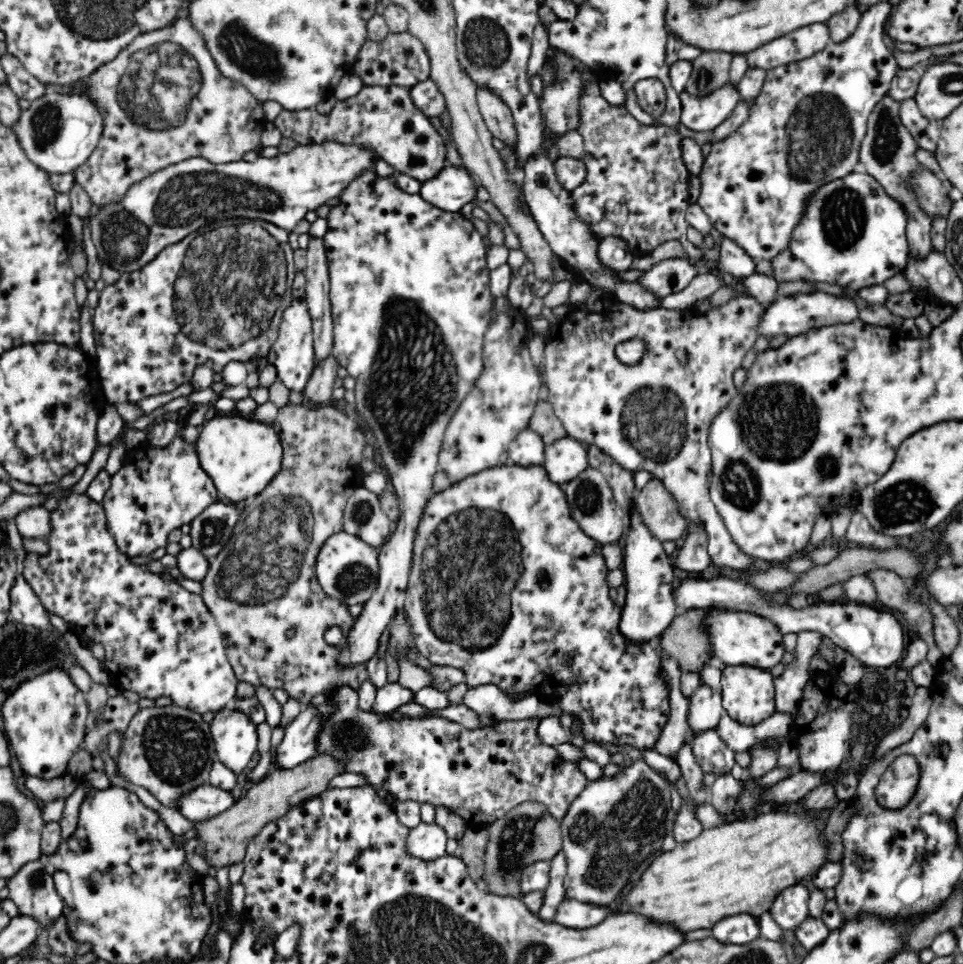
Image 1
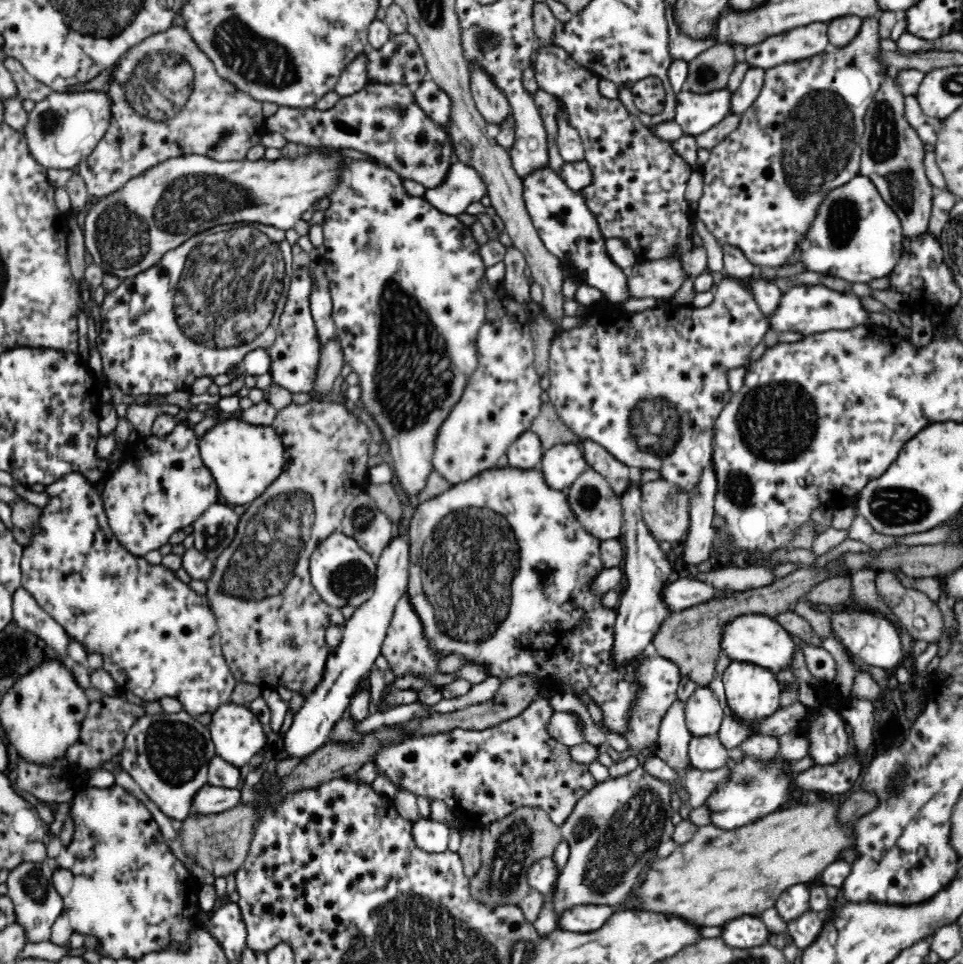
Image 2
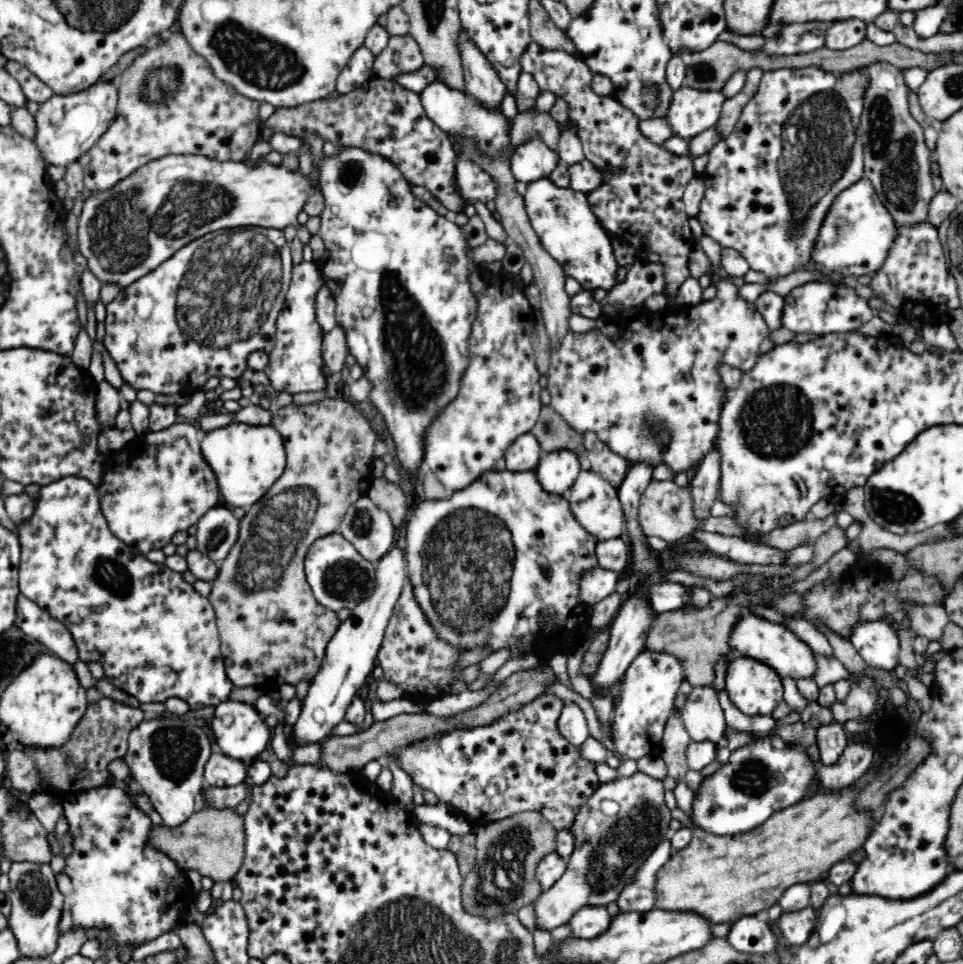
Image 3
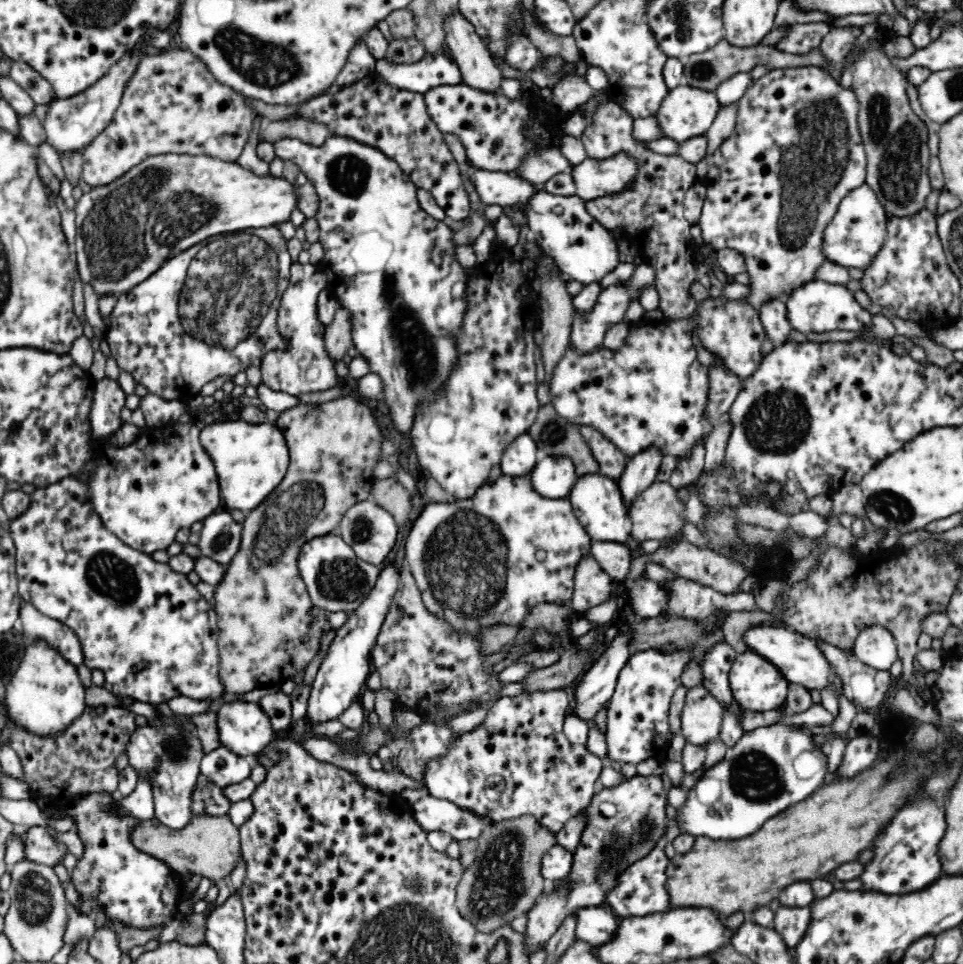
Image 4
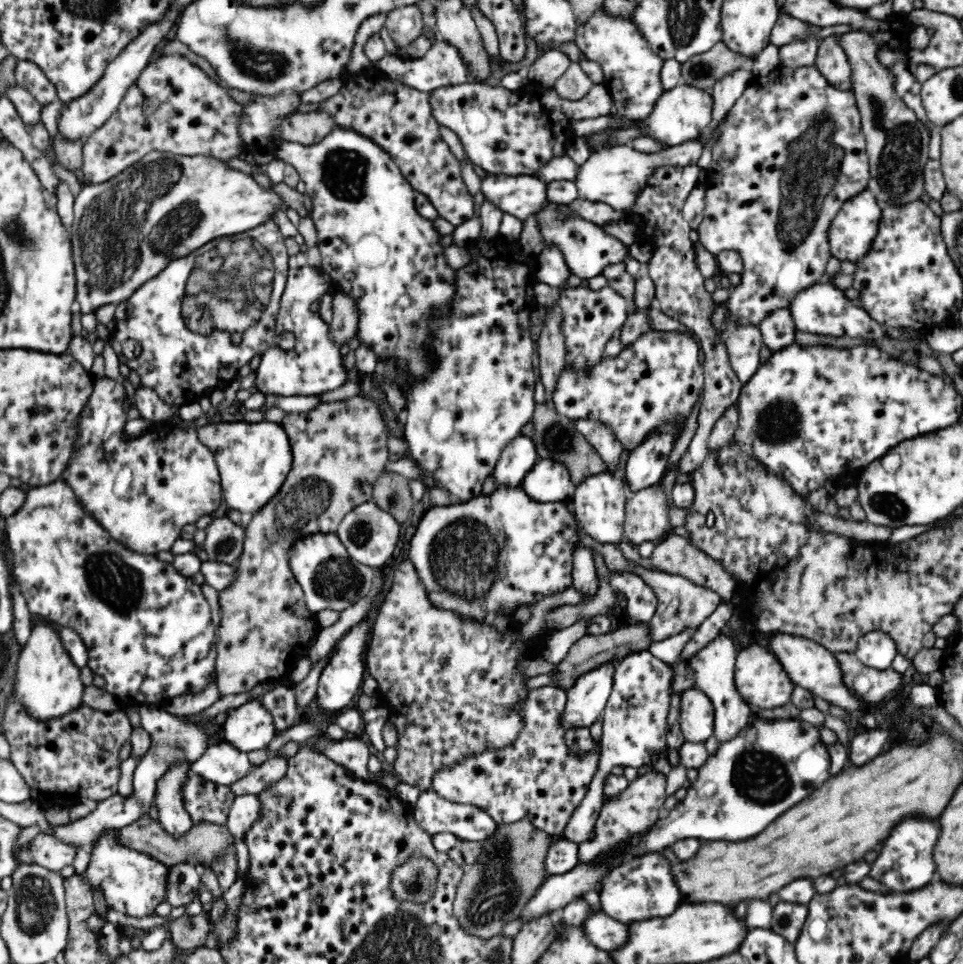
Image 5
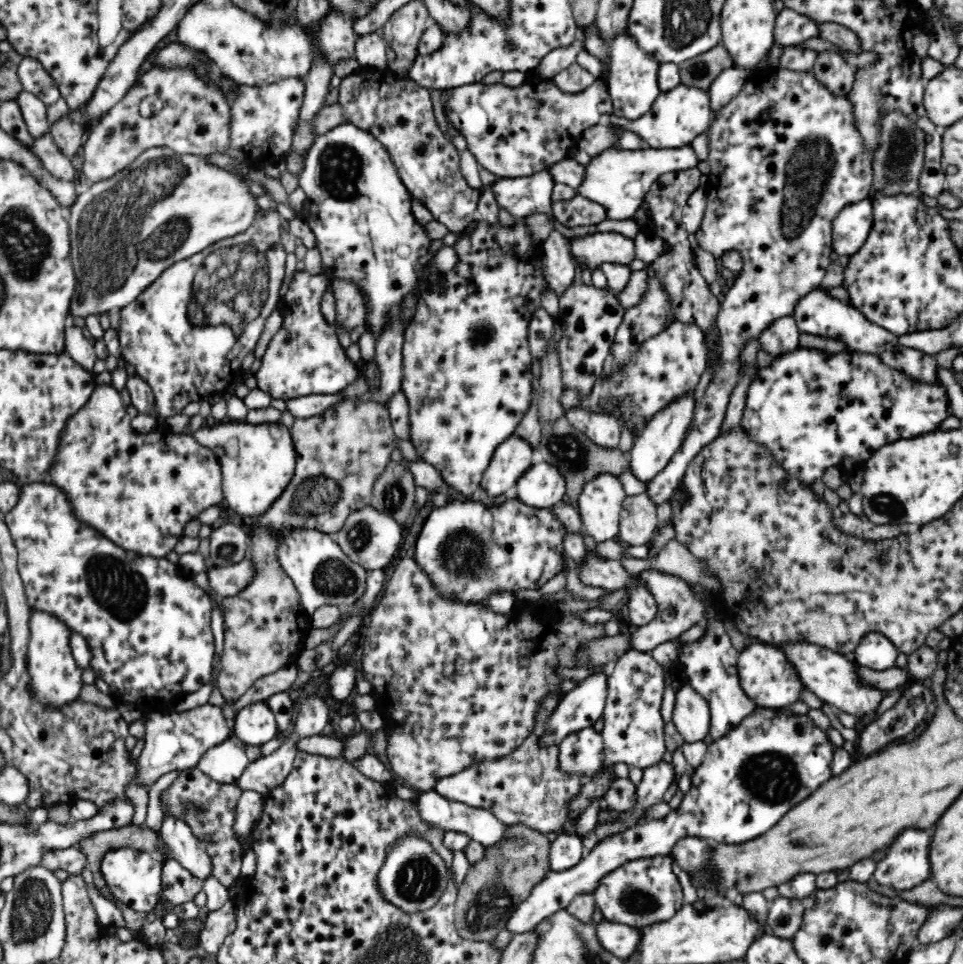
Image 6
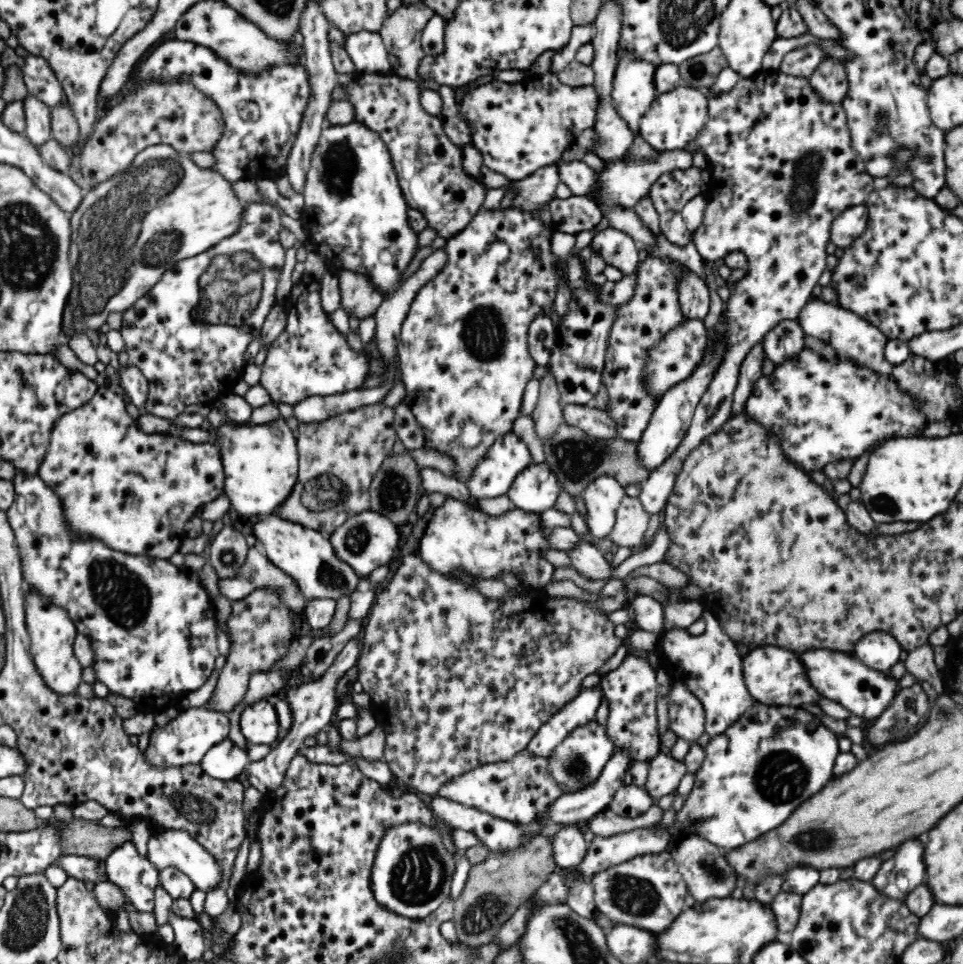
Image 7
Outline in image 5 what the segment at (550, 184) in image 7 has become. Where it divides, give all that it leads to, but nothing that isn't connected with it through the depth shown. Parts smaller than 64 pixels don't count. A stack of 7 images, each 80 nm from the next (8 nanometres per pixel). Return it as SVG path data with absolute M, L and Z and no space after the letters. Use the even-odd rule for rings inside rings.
M488 174L481 180L485 198L503 213L508 212L521 221L526 220L530 214L538 214L549 205L546 195L548 182L539 176Z

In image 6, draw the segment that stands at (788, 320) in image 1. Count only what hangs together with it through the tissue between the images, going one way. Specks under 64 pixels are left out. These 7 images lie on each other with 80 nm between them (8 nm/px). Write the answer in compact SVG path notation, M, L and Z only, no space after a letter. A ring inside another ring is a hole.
M818 288L810 292L808 296L804 296L804 300L798 302L793 315L801 333L840 341L844 345L845 352L872 354L878 357L884 366L906 374L906 377L914 380L914 383L938 385L939 388L942 388L942 382L937 373L940 366L938 366L936 356L914 350L914 348L903 347L894 334L878 327L878 324L869 322L860 311L848 303L842 304L842 302L830 298L824 289Z

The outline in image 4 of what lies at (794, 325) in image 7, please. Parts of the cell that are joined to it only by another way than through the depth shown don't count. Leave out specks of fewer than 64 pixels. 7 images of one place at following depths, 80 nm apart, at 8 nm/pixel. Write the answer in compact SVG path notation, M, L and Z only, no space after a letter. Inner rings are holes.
M770 300L768 304L764 304L759 310L759 320L763 325L765 337L775 347L789 341L789 335L794 328L788 321L788 311L784 302Z

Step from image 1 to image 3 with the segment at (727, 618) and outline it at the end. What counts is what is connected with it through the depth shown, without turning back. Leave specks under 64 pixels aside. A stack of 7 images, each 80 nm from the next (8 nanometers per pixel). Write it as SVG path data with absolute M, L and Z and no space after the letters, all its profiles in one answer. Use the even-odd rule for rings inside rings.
M756 615L742 617L727 637L735 657L755 658L760 663L771 666L782 678L815 680L818 663L811 646L782 623L773 623Z

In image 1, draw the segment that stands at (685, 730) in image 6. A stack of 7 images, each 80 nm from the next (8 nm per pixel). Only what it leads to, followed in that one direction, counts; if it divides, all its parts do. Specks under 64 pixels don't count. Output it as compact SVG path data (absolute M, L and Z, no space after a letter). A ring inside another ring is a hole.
M700 684L688 698L687 723L696 735L715 730L725 710L718 691Z

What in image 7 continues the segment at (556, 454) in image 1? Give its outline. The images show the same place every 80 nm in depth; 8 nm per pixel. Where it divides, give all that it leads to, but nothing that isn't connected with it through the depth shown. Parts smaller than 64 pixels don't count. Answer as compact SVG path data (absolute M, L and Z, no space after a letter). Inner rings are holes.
M532 462L514 478L506 495L514 508L540 514L554 506L560 486L546 462Z

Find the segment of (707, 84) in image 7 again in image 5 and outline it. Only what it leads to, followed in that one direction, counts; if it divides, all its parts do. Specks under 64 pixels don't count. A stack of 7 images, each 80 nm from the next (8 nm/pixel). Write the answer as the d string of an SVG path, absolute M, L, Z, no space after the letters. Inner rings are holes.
M724 41L717 42L708 53L681 64L682 84L710 91L716 80L740 69L744 60L744 56L731 52Z

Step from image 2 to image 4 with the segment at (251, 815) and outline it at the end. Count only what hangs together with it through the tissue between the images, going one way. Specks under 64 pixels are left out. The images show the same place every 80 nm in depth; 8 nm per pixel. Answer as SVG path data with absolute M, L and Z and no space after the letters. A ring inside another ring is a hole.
M194 816L180 830L168 828L155 817L139 820L130 830L130 843L140 851L164 861L178 874L194 873L212 881L231 875L241 856L240 833L228 816Z

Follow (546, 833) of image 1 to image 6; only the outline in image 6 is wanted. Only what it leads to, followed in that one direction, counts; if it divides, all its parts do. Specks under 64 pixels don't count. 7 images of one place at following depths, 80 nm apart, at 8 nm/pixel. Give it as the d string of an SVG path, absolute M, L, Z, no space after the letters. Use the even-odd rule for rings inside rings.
M522 823L513 824L507 837L487 846L482 860L471 865L464 884L457 890L455 927L462 939L491 942L532 890L552 871L549 850L552 836Z

